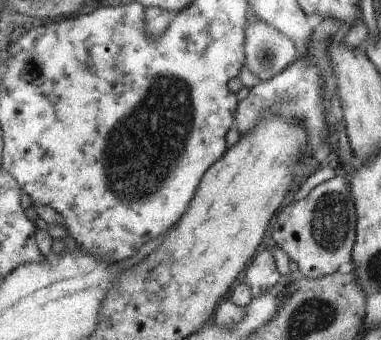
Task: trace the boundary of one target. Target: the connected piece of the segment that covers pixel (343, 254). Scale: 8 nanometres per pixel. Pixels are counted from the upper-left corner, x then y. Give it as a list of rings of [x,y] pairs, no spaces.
[[[335,177],[312,189],[307,197],[289,203],[275,215],[271,237],[297,263],[298,273],[307,278],[321,278],[338,272],[343,263],[352,262],[356,243],[357,211],[347,179]]]

